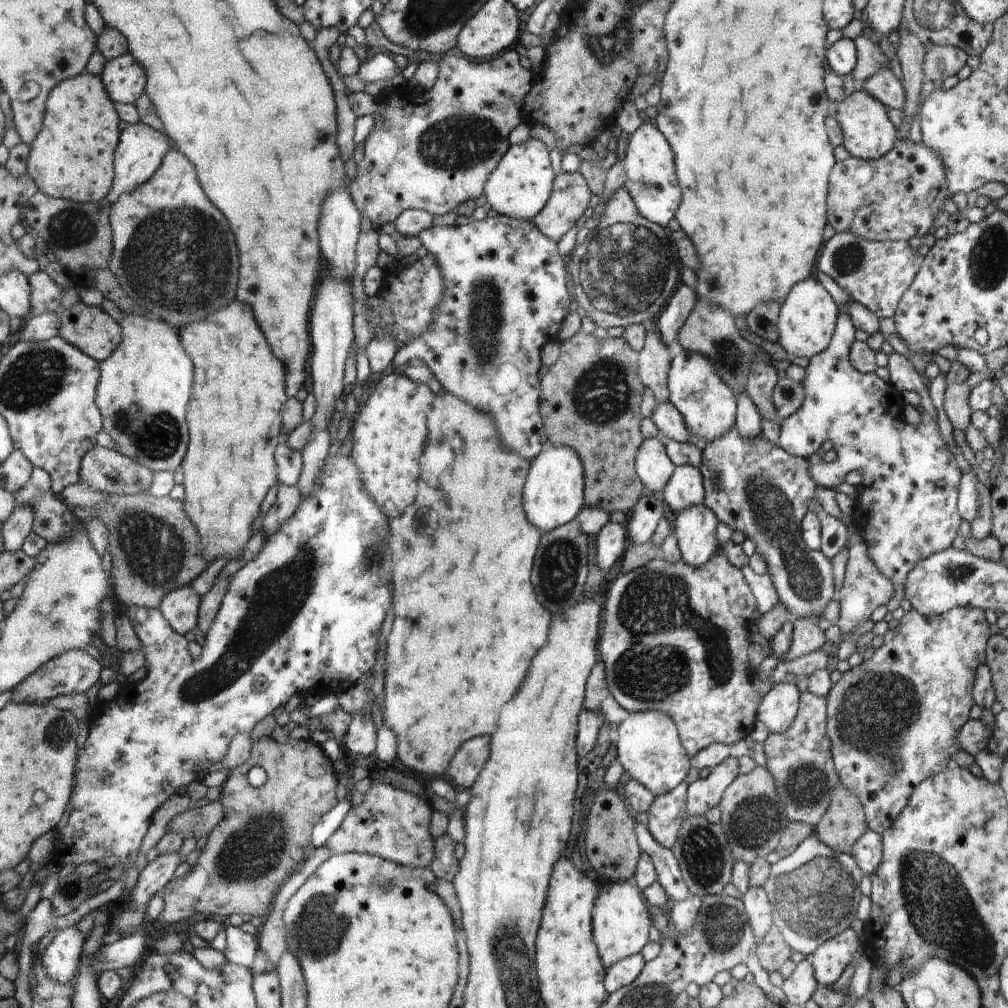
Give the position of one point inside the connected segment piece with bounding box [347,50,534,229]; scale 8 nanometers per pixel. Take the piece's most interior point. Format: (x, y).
(440, 147)

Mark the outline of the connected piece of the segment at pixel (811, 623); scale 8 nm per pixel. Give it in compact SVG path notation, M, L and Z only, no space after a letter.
M798 618L794 624L794 642L791 643L791 650L788 651L788 656L784 656L784 661L796 660L796 658L814 652L820 649L827 641L824 628L820 628L820 624L824 624L826 620L821 618Z

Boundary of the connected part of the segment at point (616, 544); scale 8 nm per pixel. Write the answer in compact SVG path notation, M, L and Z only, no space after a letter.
M606 522L596 534L596 564L604 572L610 571L624 554L629 541L624 524Z

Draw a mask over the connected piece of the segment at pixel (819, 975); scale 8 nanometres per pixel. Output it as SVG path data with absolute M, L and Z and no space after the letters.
M851 927L838 936L828 939L826 943L820 944L818 950L810 955L818 984L825 987L832 986L844 972L844 968L850 964L856 950L858 950L858 938Z

